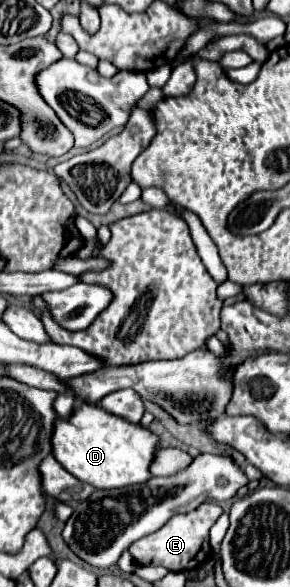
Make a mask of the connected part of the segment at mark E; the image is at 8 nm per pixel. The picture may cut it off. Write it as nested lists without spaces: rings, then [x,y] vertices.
[[[202,503],[198,509],[184,513],[184,515],[176,515],[174,519],[170,519],[162,529],[144,535],[142,539],[138,539],[136,543],[132,543],[130,553],[134,557],[136,563],[140,565],[162,565],[170,571],[190,571],[196,569],[202,561],[194,561],[194,557],[198,555],[200,549],[208,551],[208,559],[212,557],[212,549],[210,549],[210,541],[208,541],[208,531],[214,525],[214,521],[222,515],[222,509],[216,503]]]

